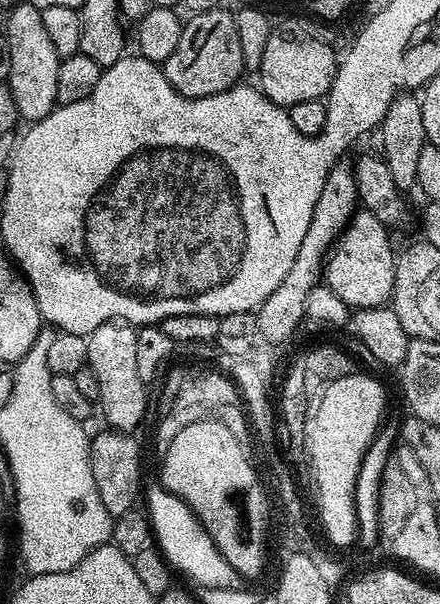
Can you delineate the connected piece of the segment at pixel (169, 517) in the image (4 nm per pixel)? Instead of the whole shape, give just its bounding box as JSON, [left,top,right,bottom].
[147,511,242,588]

